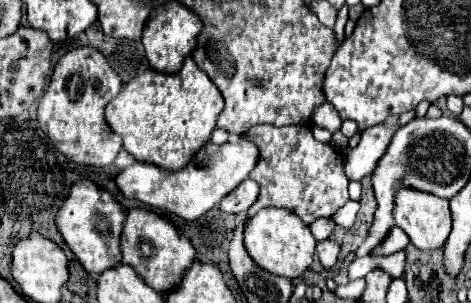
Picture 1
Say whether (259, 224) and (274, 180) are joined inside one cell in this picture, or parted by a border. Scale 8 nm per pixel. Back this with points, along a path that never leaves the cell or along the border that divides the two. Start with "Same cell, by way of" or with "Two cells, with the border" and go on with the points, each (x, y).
Two cells, with the border (245, 216), (254, 216), (257, 212), (268, 207), (283, 207), (292, 210), (305, 224), (310, 225)

